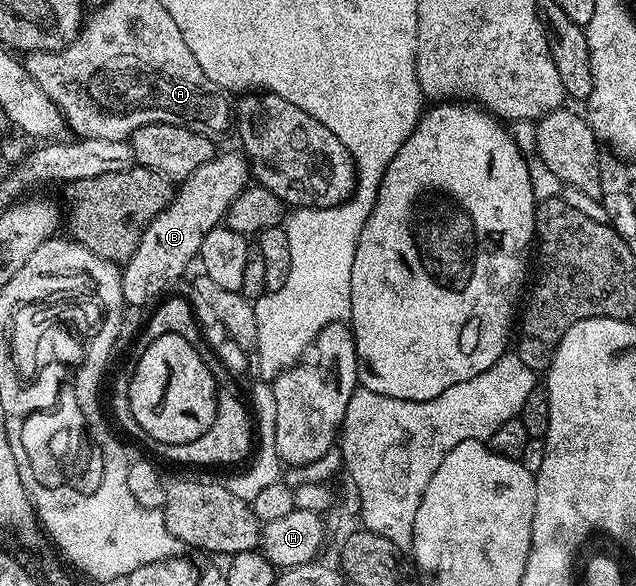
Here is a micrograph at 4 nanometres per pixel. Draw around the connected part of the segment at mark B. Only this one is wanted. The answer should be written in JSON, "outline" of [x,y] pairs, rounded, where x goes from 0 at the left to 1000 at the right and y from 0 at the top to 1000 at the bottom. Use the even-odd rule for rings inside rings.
{"outline":[[[341,261],[318,287],[305,287],[305,294],[296,304],[281,312],[280,323],[272,329],[270,346],[226,391],[220,415],[212,430],[193,449],[189,483],[192,485],[192,505],[203,524],[226,522],[237,509],[250,510],[259,500],[258,493],[275,474],[289,468],[289,459],[313,435],[318,410],[324,410],[324,396],[340,391],[352,377],[352,367],[358,363],[362,348],[384,326],[384,319],[393,311],[393,285],[390,271],[382,261],[346,263]]]}

